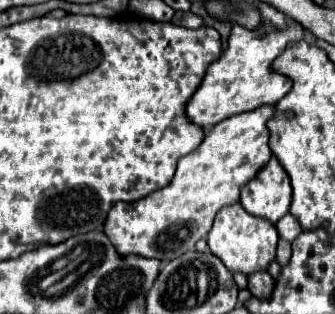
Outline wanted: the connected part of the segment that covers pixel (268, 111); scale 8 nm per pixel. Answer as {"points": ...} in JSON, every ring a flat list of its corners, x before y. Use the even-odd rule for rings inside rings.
{"points":[[262,106,254,112,244,112,238,116,232,116,230,120,224,120,216,126,212,126,208,130,208,134,204,136,202,144,190,152,188,156,178,160,178,168,174,178,170,180,168,186,152,192,150,196,132,202,132,204,114,204,112,212,108,212,108,220,104,222,104,234,112,240,112,246,116,248,116,252,120,252,120,256,144,256,144,258,154,258,160,262,170,262,176,256,182,256,188,250,194,250,194,244,200,238,206,238,210,228,212,228,212,220,216,216,216,212,224,206,236,204,240,200,240,188,252,180,256,176,256,172,270,160,272,152,268,146,268,128,266,122,274,116,274,106]]}

